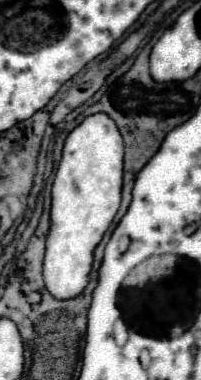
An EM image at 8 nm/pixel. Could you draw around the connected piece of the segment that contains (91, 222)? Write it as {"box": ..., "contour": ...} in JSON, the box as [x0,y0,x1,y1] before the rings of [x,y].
{"box":[44,113,122,301],"contour":[[[106,113],[86,117],[64,143],[62,161],[52,185],[52,225],[44,257],[46,289],[60,301],[78,297],[88,285],[94,249],[112,225],[122,201],[122,161],[122,135]]]}

